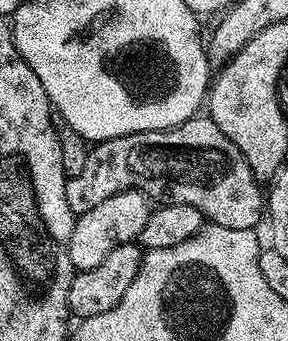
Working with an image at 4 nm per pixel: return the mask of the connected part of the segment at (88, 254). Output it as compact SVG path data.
M122 191L109 197L109 201L101 201L101 205L89 209L89 213L78 216L69 237L69 261L76 272L97 269L97 265L117 249L117 245L136 242L152 210L152 200L140 191Z

